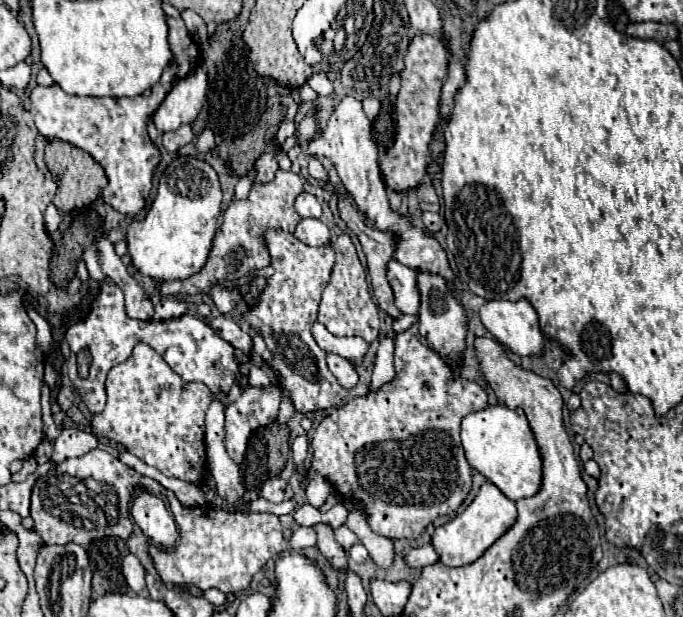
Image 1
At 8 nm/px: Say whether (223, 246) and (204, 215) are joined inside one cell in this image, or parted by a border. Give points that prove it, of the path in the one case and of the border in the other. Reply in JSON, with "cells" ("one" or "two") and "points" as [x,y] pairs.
{"cells":"two","points":[[158,282],[186,280],[201,271],[211,253],[223,210]]}

